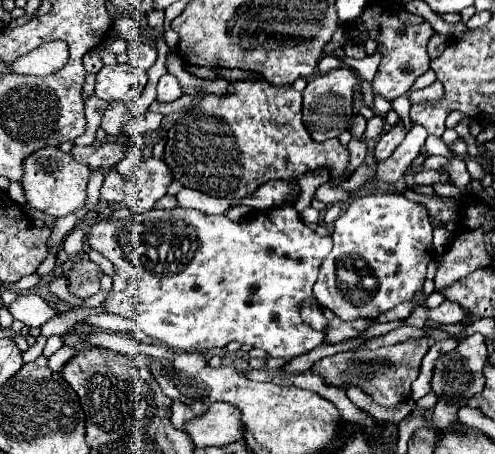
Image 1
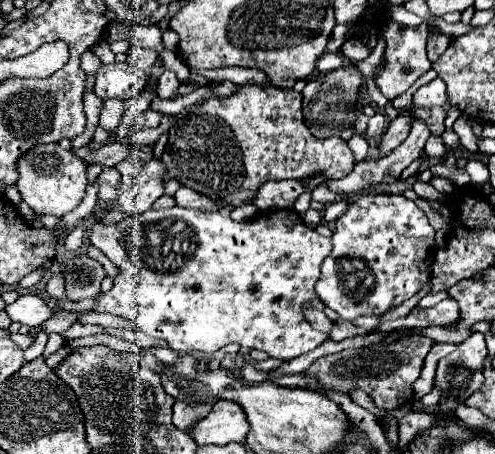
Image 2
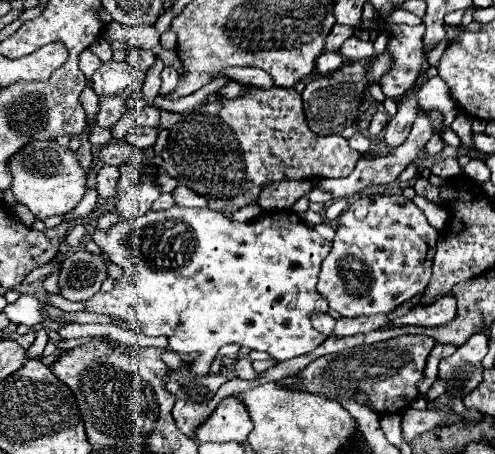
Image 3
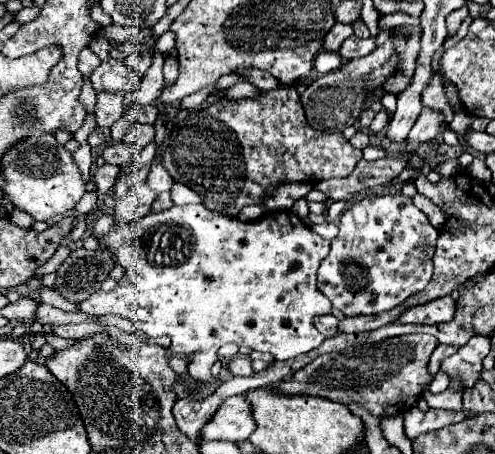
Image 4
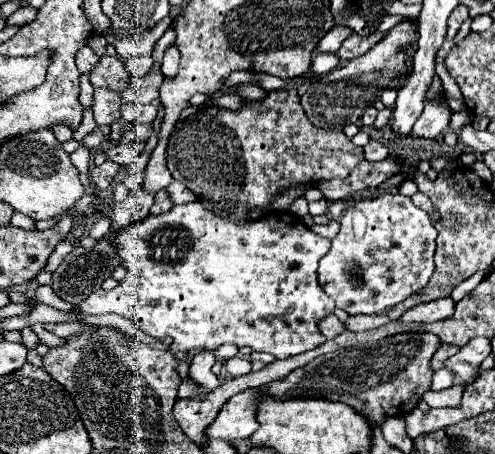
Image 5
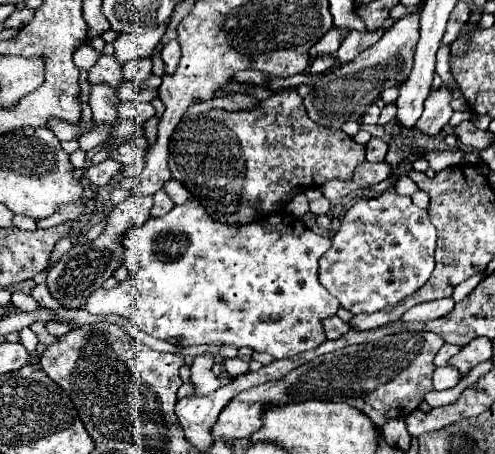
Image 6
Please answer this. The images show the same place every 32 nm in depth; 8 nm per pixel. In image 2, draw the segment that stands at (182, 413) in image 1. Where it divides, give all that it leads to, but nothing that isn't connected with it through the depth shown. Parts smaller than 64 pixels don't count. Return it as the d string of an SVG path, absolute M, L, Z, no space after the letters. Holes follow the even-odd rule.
M176 400L174 404L174 416L172 416L172 422L178 430L182 432L190 432L194 424L198 424L204 416L210 414L214 404L188 404L188 402L182 402L182 400Z

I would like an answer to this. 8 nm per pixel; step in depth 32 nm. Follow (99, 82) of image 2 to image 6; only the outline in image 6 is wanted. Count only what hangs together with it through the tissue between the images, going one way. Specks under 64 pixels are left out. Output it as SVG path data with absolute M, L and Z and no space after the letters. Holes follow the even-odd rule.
M100 56L98 62L88 70L88 82L106 82L118 88L118 84L124 80L122 76L122 66L116 62L114 56Z

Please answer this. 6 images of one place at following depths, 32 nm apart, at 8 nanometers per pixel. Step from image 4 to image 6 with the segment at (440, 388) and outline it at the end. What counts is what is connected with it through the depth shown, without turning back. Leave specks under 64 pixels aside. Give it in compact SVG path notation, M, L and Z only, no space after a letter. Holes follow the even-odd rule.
M442 366L434 370L434 390L454 388L460 382L460 372L454 366Z

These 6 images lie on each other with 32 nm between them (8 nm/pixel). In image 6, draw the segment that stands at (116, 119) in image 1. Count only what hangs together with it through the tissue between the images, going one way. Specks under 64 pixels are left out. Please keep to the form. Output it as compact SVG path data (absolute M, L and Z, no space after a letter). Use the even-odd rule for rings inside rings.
M104 82L100 84L90 84L90 98L88 98L88 104L92 108L92 114L94 114L94 122L96 124L104 124L108 120L116 120L118 114L116 114L116 104L120 102L116 98L116 90Z

